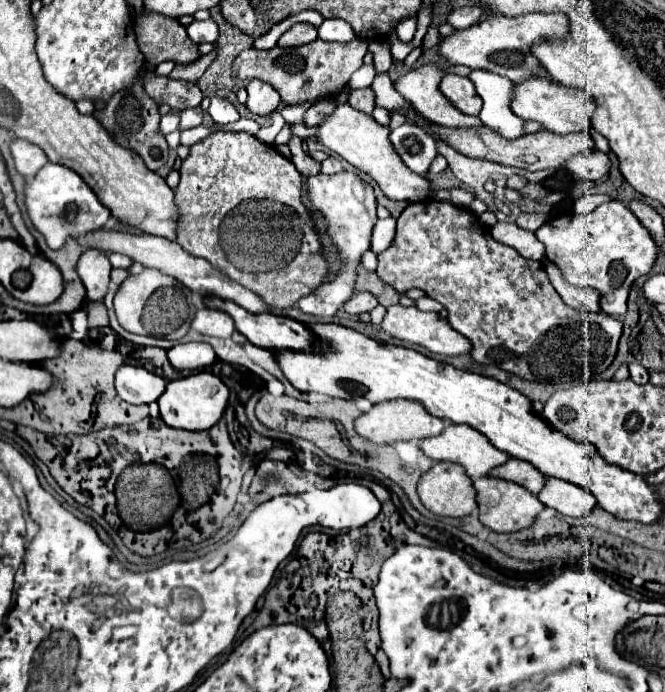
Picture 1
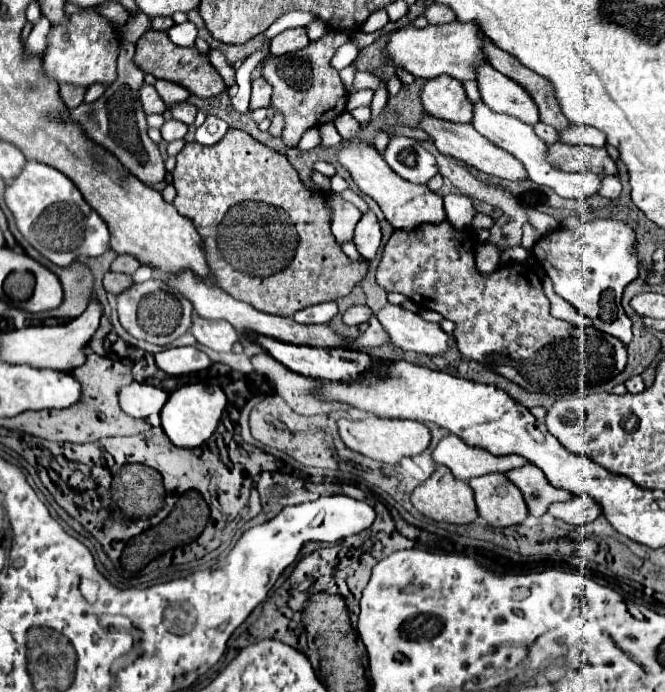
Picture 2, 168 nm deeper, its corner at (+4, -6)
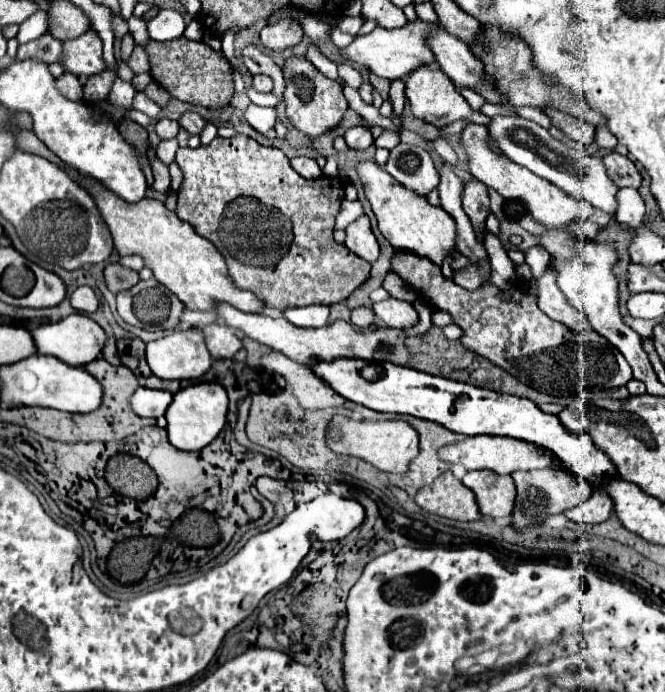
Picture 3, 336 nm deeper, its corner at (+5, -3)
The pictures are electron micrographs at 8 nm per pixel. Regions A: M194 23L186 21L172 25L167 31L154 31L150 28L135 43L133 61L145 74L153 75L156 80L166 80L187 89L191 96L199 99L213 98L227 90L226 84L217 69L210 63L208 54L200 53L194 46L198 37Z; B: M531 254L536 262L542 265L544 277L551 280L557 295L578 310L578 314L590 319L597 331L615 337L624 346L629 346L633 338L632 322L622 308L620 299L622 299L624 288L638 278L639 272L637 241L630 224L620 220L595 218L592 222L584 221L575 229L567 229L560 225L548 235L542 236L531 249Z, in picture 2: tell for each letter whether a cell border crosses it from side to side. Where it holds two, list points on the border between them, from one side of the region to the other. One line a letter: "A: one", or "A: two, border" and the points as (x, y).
A: two, border (165, 31), (171, 42), (183, 47), (193, 46)
B: one

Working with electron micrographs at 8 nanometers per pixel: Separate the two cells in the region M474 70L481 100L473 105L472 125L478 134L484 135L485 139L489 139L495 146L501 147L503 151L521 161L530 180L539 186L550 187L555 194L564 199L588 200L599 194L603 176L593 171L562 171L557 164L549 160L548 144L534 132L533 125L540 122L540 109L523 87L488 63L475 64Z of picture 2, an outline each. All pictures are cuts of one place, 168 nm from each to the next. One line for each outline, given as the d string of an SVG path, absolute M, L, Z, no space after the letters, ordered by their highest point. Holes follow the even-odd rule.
M488 63L475 64L474 70L481 101L491 111L514 116L532 126L540 122L540 109L523 87Z
M481 100L473 105L472 125L478 134L484 135L485 139L489 139L495 146L501 147L503 151L507 151L518 161L521 161L527 171L528 178L539 186L550 187L555 194L564 199L588 200L597 193L599 194L603 176L593 173L593 171L562 171L557 167L557 164L553 164L549 160L549 146L536 135L534 126L524 123L514 116L491 111Z

